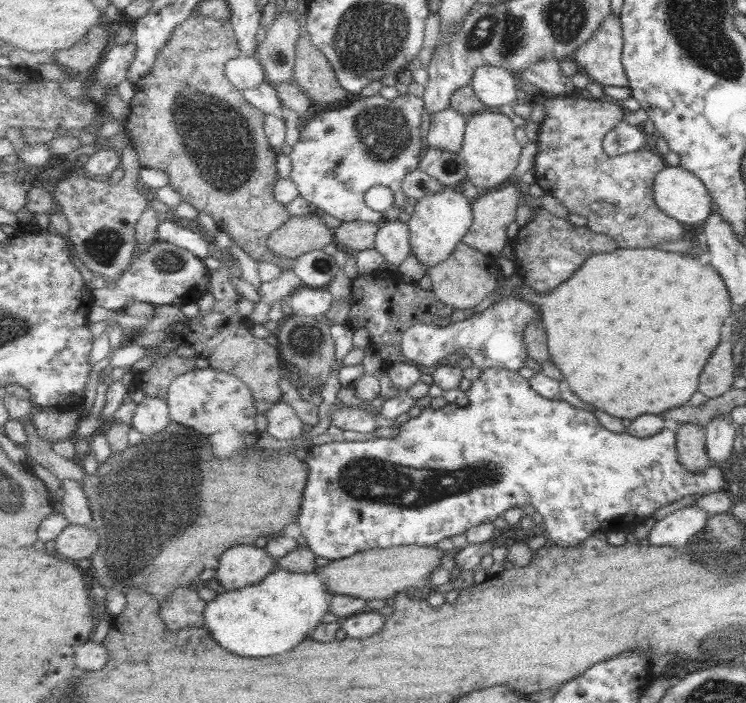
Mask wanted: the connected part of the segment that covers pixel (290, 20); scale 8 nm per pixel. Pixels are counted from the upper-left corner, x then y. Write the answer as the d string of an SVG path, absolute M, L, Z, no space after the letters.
M283 10L276 16L274 23L268 27L266 39L260 43L258 59L264 65L267 80L278 88L281 84L292 84L292 78L295 78L295 68L298 60L297 44L300 38L302 24L298 22L297 12Z

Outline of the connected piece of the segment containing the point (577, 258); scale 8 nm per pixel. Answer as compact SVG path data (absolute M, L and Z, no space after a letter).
M538 208L534 219L520 228L511 243L516 253L516 272L525 278L526 284L540 293L548 293L570 280L595 254L616 252L619 242L608 234L592 230L588 224L577 226L559 218L546 209Z

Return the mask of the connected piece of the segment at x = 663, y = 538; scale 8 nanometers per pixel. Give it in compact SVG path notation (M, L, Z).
M690 505L657 521L648 536L656 546L673 546L677 549L688 546L702 534L709 514L699 506Z

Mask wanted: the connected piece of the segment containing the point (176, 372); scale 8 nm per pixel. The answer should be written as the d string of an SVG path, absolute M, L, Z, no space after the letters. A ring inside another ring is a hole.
M174 350L147 373L135 375L134 384L142 389L147 397L168 399L173 382L182 374L196 370L196 360L197 357L182 358Z

